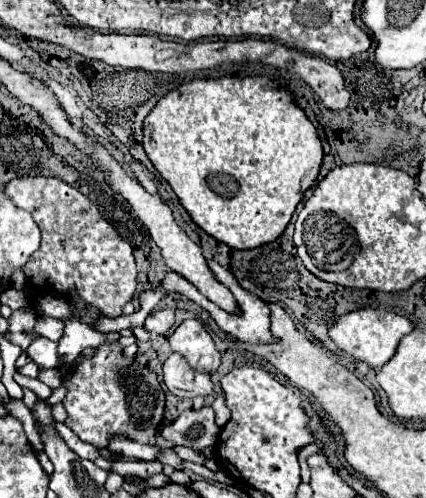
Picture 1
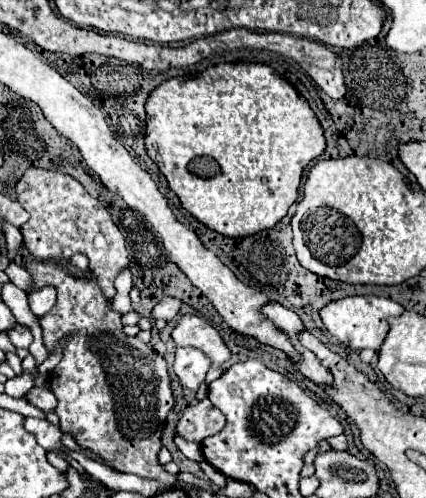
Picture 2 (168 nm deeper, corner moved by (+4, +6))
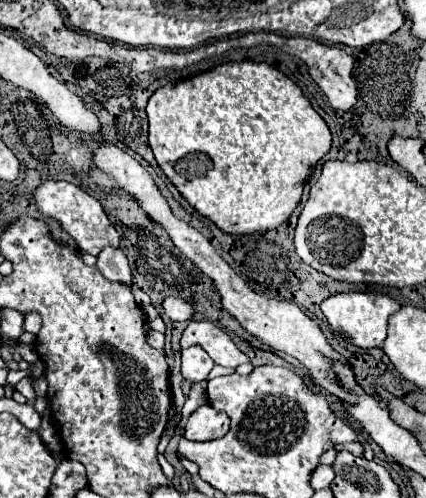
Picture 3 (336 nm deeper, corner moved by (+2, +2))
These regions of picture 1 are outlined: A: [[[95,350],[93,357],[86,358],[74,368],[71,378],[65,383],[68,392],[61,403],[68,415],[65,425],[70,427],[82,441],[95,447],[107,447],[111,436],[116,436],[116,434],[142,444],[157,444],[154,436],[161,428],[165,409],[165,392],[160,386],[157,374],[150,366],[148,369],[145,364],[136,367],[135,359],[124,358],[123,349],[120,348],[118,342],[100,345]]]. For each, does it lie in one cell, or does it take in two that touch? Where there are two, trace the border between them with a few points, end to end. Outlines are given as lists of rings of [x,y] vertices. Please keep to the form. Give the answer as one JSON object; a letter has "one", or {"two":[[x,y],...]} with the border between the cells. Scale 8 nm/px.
{"A":"one"}

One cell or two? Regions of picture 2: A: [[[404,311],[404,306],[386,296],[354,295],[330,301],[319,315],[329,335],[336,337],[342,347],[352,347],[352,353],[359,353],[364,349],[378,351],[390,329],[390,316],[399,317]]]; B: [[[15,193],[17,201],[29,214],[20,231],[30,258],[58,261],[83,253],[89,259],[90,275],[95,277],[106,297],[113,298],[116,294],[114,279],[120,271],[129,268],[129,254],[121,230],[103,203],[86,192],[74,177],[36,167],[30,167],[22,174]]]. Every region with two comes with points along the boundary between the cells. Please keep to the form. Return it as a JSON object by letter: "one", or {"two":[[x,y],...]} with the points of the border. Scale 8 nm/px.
{"A":"one","B":"one"}

